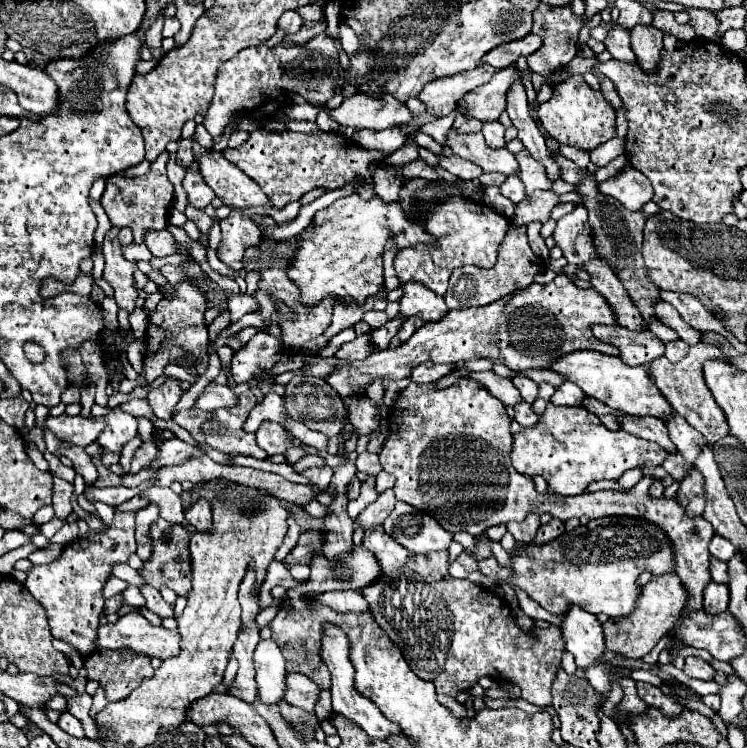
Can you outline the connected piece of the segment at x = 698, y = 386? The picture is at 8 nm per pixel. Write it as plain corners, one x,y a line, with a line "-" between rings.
698,342
676,364
668,362
666,356
656,358
656,362
652,362
650,368
648,368
648,376
652,378
656,388
664,394
664,398
668,398
668,404
672,406
672,410
678,412
680,416
684,416
688,420
688,424
692,424
700,434
704,434
708,444
714,444
728,434
728,424
726,424
726,418
724,418
720,406
716,406
716,402
712,398
712,392
708,390
708,386
704,382
704,376
702,376
702,366
708,358
720,358
724,362
731,363
728,358
724,358
724,352
718,346
708,346
708,344

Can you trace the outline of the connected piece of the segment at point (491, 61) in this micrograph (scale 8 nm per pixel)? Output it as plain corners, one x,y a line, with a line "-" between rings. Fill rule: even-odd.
528,34
524,40
520,38
520,40
516,40
516,42
496,46
494,50
484,55
481,62
491,65
494,70
508,68
508,66
512,66
520,56
528,56
528,54
536,52
540,46
542,46
540,38

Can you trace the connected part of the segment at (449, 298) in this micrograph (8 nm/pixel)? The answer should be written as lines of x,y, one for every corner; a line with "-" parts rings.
526,226
522,228
510,228
498,254
498,262
494,268
476,268
476,266
462,266
456,268
450,276
448,292
444,294
446,304
450,310
466,308
466,306
486,306
490,302
496,302
508,294
514,294
520,288
526,288
532,284
534,276
538,274
540,258
532,252
526,236

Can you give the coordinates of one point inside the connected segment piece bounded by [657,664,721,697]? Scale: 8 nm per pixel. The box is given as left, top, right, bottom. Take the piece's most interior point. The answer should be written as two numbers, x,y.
703,688

